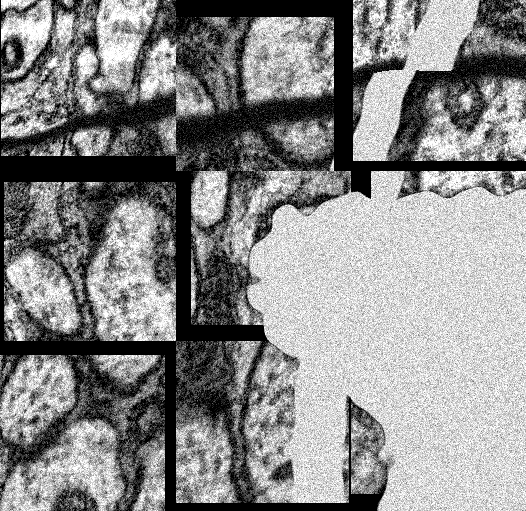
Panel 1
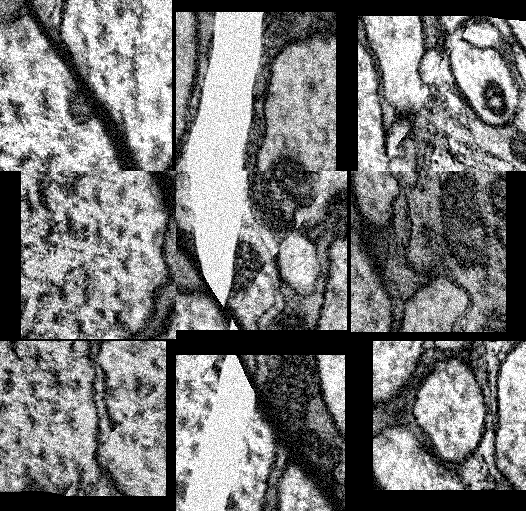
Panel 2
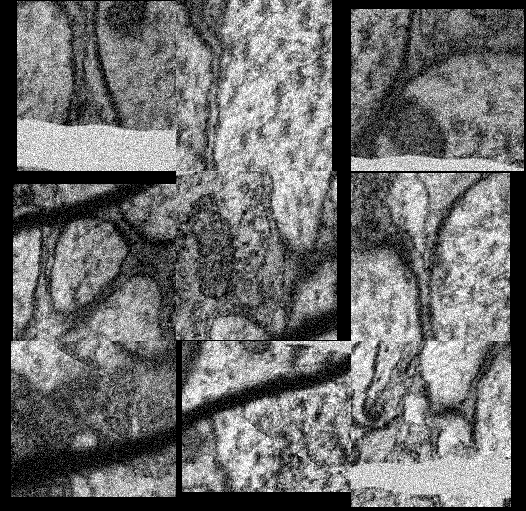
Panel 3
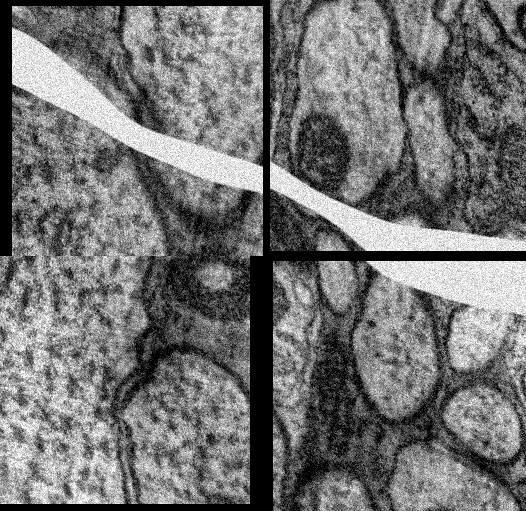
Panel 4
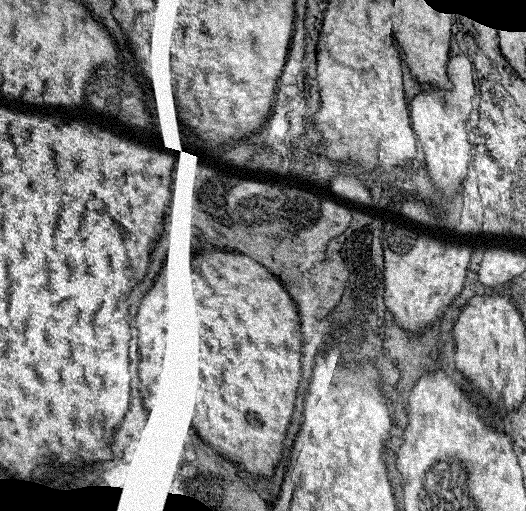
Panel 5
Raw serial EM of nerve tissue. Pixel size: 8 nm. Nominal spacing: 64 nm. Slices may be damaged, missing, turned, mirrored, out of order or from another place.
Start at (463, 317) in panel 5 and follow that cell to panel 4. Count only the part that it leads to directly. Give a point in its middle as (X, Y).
(479, 416)

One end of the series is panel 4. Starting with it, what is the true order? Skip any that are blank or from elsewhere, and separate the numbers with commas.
4, 2, 1, 5, 3

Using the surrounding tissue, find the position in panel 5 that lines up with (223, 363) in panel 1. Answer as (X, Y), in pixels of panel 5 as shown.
(336, 313)

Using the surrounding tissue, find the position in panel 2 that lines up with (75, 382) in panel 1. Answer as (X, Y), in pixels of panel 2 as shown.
(418, 390)

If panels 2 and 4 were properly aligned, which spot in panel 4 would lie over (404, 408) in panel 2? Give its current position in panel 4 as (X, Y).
(430, 417)

